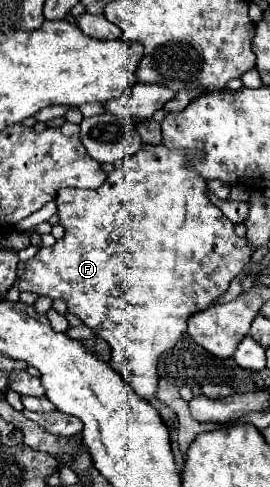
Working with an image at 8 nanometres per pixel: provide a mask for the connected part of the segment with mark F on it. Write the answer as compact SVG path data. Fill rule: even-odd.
M164 145L142 147L138 153L114 163L114 169L108 173L108 179L98 189L94 189L94 191L92 189L90 191L88 189L84 189L84 191L82 189L60 189L60 193L56 195L56 203L58 203L60 225L66 227L66 235L62 239L58 239L54 247L42 247L30 261L26 261L24 275L18 281L18 291L30 291L36 295L46 295L50 299L66 301L68 311L78 315L84 321L84 325L94 331L94 335L102 337L112 347L112 359L110 359L112 367L116 367L118 373L124 377L124 381L134 389L134 393L138 393L138 397L146 399L146 401L154 399L154 393L158 387L158 375L156 375L158 357L166 349L176 345L176 341L186 331L186 321L190 315L208 309L212 303L216 303L216 299L220 295L226 293L230 281L244 269L244 265L250 261L250 255L254 253L254 247L246 239L240 239L234 233L234 223L228 221L224 217L224 213L208 199L206 181L196 177L196 173L192 173L192 169L186 167L188 159L190 159L190 155L180 149L168 149Z

